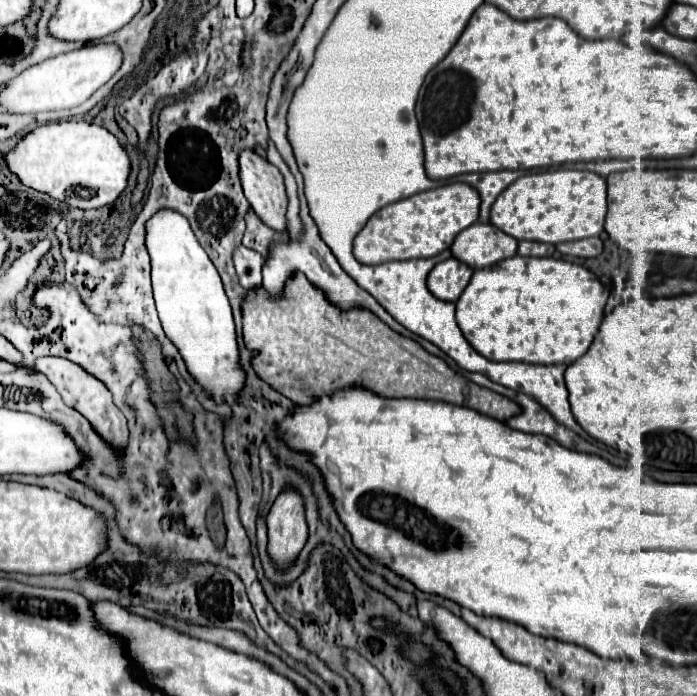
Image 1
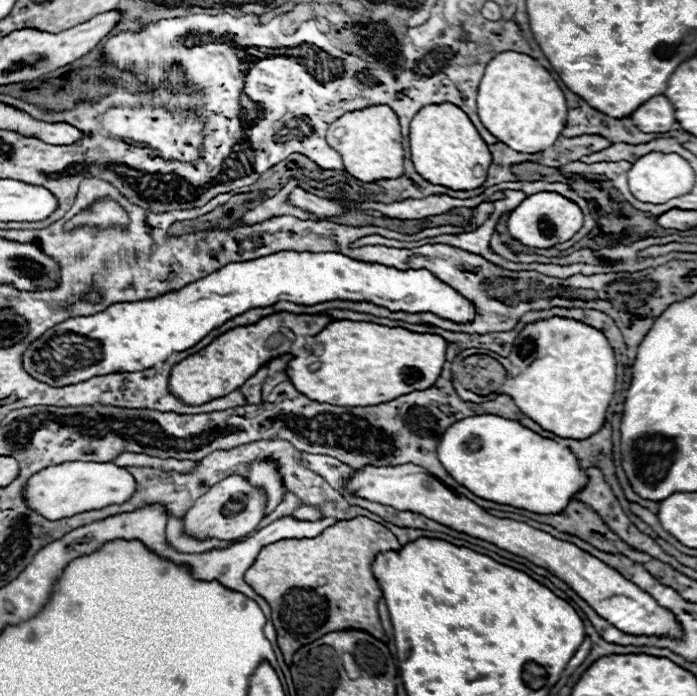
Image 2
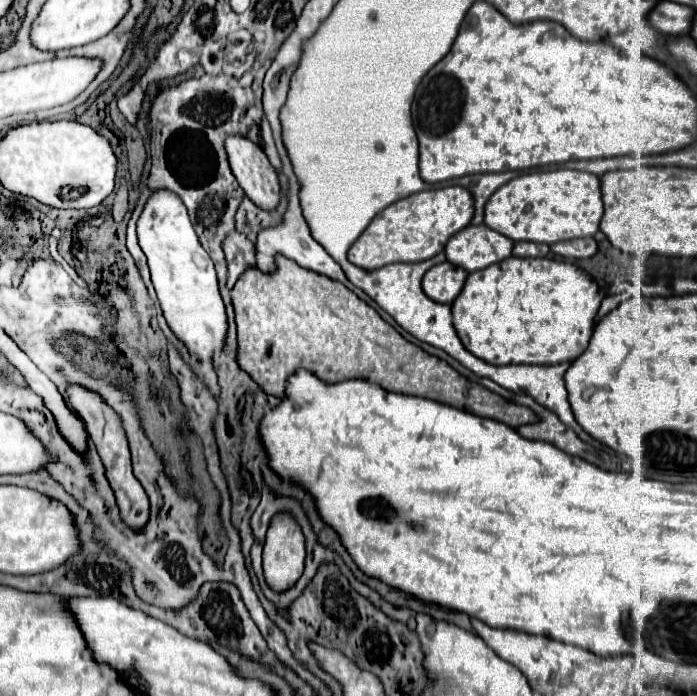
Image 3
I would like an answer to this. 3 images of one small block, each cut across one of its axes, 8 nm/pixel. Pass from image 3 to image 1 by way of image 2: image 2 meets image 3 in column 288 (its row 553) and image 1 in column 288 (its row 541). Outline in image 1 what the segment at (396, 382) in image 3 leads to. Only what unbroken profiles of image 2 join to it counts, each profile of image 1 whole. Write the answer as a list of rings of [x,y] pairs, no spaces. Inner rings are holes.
[[[296,274],[288,280],[282,300],[274,302],[268,298],[264,288],[250,290],[252,300],[244,304],[244,340],[250,350],[258,350],[252,360],[254,370],[264,378],[274,390],[298,402],[302,406],[314,404],[320,400],[320,394],[332,396],[344,388],[364,388],[382,398],[424,398],[424,400],[442,400],[462,406],[466,402],[464,390],[468,380],[456,374],[442,358],[428,354],[418,342],[394,332],[390,326],[380,322],[368,310],[348,310],[342,312],[332,306],[326,296],[312,286],[304,274]]]

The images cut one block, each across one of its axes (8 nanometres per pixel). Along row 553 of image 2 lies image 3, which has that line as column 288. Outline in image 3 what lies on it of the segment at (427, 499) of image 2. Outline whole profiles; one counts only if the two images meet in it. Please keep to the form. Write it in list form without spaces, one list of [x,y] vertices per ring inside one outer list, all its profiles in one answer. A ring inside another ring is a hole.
[[[278,512],[264,544],[264,576],[274,590],[290,588],[304,570],[304,534],[290,512]]]

